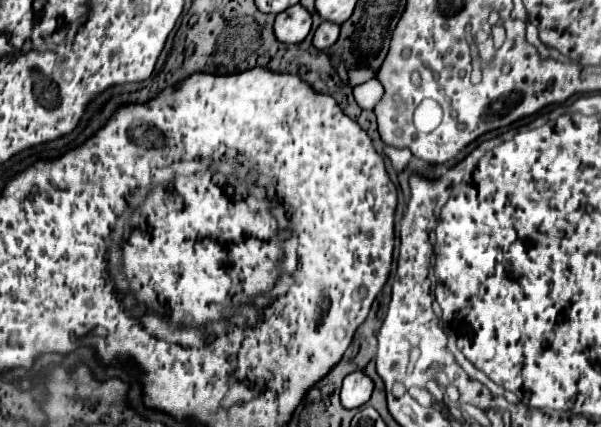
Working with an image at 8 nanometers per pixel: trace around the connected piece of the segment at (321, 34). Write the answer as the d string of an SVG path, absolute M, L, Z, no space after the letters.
M322 21L314 33L314 47L316 49L328 49L338 39L338 31L340 31L340 25Z

